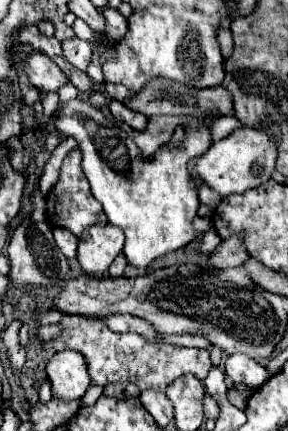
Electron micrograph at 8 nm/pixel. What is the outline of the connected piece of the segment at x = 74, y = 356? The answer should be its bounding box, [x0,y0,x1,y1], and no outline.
[46,351,90,401]

